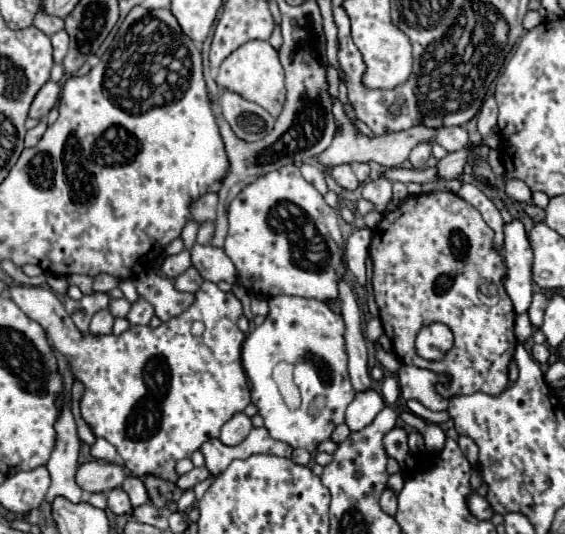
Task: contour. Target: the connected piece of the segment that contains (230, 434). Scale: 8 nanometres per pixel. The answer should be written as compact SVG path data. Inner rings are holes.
M241 411L241 413L235 413L235 415L223 425L219 439L221 439L225 445L237 445L237 443L241 443L241 441L249 435L251 429L253 429L251 417L247 417L247 415Z

